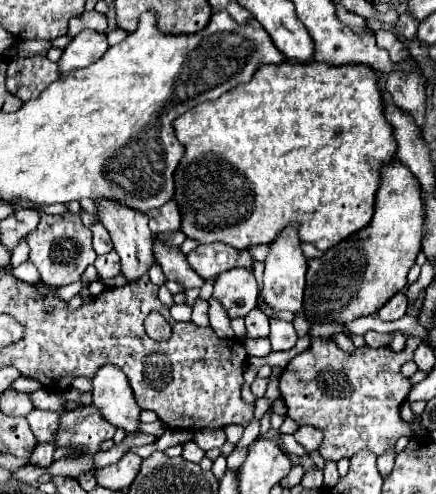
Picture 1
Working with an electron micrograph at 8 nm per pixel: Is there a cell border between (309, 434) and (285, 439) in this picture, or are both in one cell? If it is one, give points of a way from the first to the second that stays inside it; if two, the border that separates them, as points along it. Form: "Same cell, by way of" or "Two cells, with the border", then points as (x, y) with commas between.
Two cells, with the border (293, 436), (296, 439), (296, 442), (298, 442), (298, 444), (301, 444), (307, 450), (308, 454)

